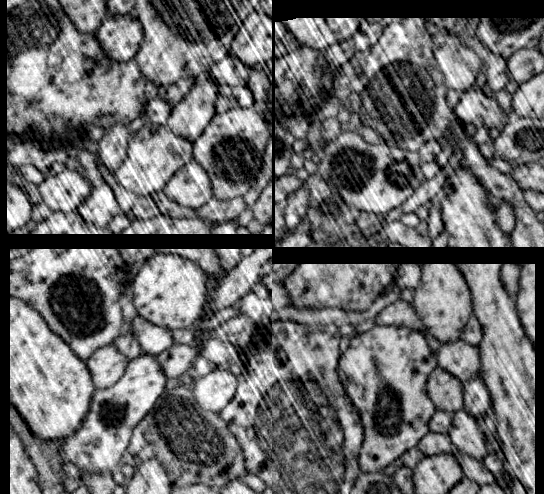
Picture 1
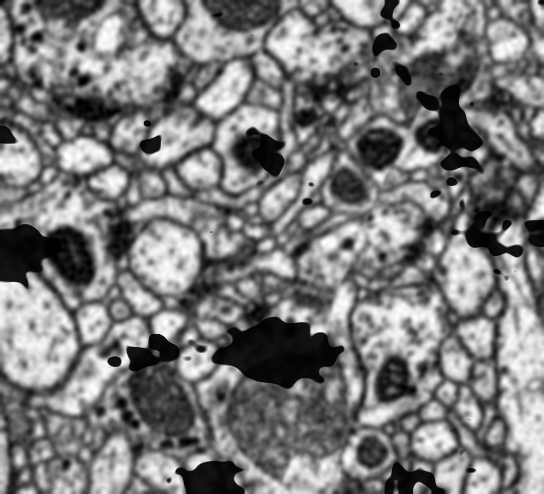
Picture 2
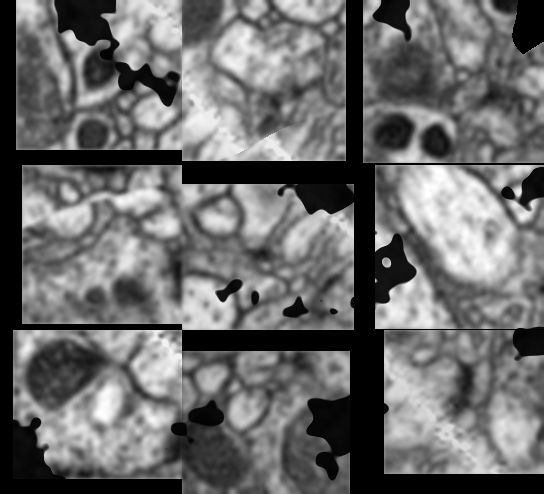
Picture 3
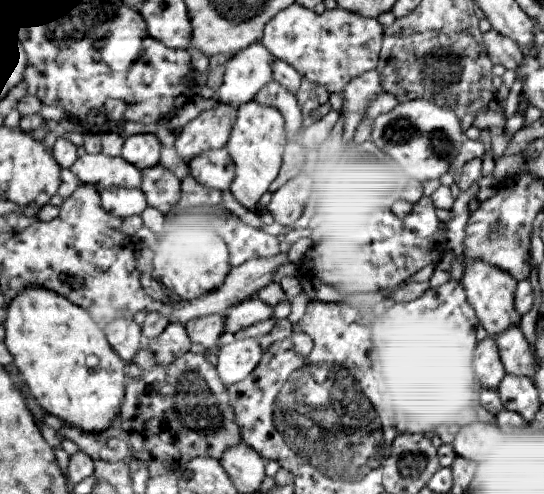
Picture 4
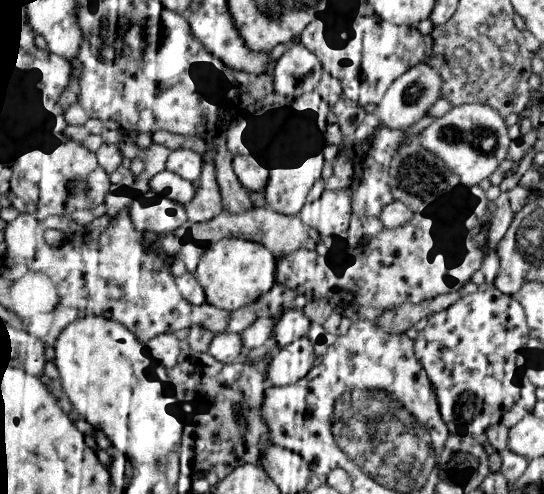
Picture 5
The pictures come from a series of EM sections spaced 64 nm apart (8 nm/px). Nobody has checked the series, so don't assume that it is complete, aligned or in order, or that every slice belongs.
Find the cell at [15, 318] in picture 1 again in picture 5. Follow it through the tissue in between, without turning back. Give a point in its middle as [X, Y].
[113, 383]

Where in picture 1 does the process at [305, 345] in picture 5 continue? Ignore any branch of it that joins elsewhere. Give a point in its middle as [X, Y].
[214, 391]

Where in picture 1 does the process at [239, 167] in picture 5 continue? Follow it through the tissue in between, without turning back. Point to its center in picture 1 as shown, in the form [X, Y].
[189, 186]

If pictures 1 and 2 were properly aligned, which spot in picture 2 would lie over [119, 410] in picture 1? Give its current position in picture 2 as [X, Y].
[98, 366]

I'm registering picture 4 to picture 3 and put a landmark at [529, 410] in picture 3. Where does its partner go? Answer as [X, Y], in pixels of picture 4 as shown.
[504, 268]

